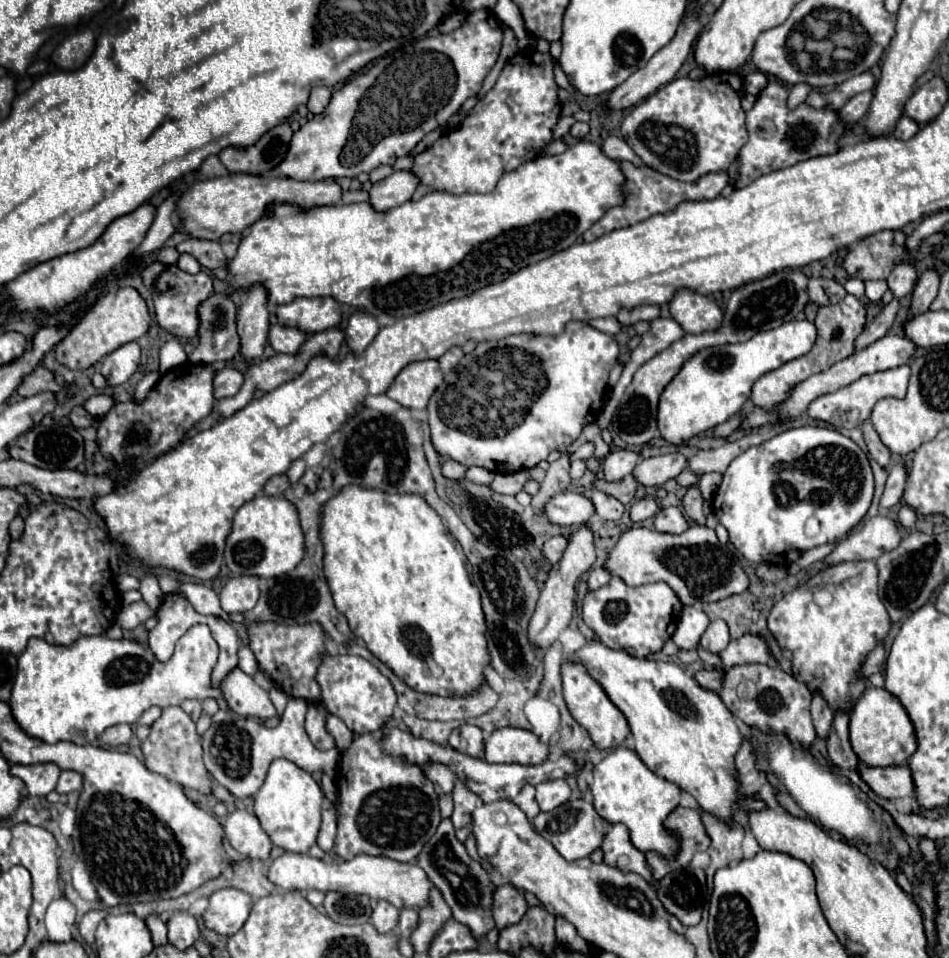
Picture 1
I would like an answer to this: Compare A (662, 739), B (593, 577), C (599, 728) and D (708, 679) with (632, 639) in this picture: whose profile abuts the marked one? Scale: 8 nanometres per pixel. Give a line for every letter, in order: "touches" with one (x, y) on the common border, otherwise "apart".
A: touches (622, 650)
B: touches (600, 587)
C: apart
D: apart

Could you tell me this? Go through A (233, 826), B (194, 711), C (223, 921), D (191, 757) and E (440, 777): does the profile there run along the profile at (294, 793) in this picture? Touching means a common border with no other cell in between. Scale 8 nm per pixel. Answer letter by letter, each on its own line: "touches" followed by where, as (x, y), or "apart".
A: touches (262, 828)
B: apart
C: apart
D: apart
E: apart

